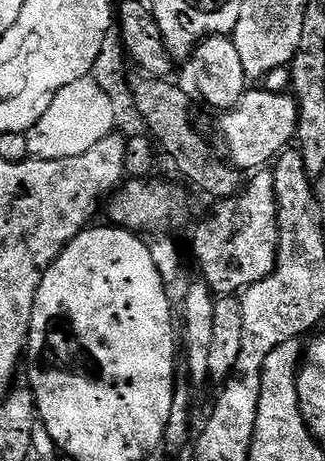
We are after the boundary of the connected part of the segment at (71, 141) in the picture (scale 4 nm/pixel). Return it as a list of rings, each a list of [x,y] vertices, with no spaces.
[[[91,77],[81,81],[73,81],[73,85],[65,85],[53,97],[53,105],[33,125],[33,129],[26,132],[28,139],[28,156],[32,159],[64,159],[65,157],[77,157],[97,141],[101,141],[106,135],[116,130],[113,119],[113,108],[110,105],[109,97],[98,87]]]

